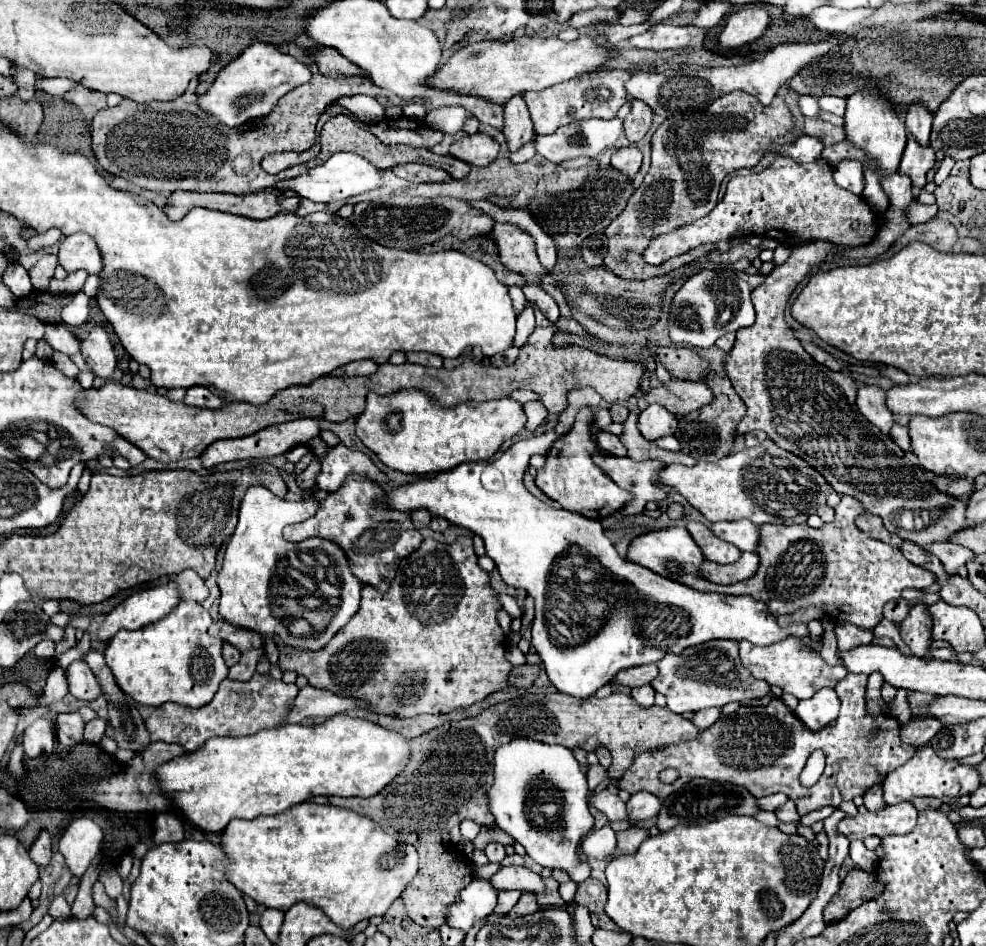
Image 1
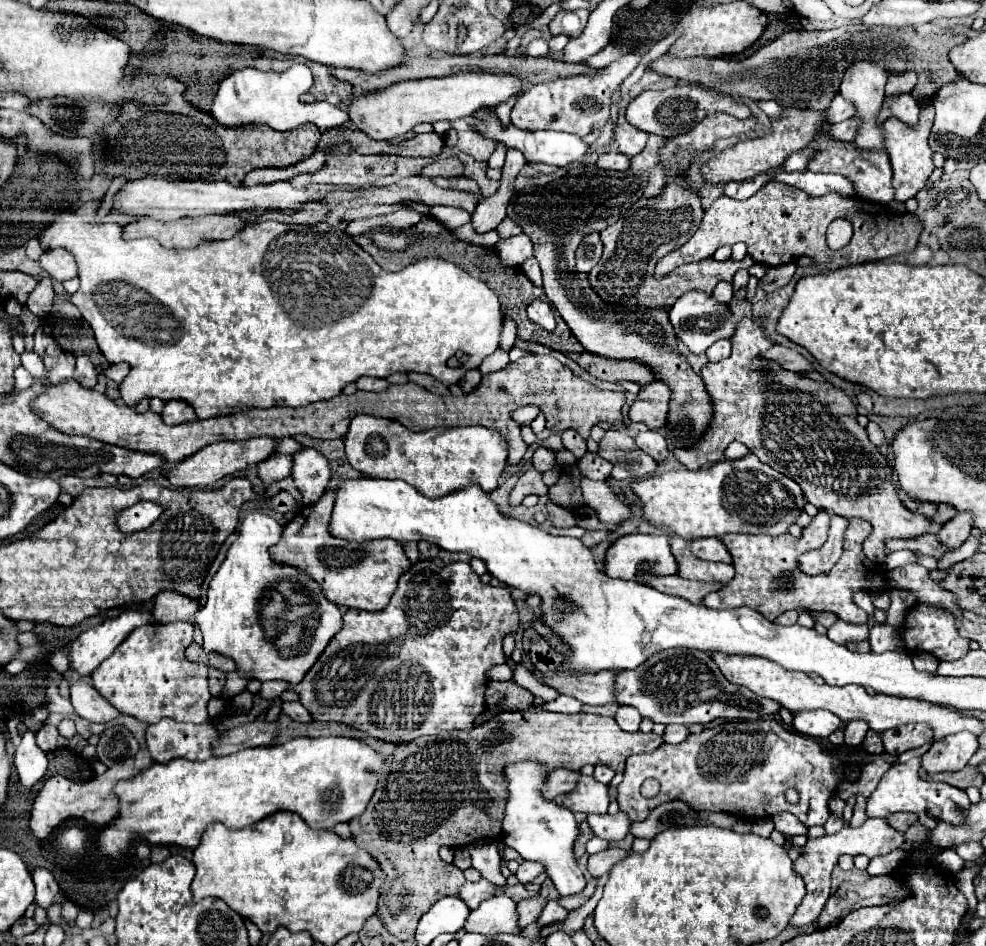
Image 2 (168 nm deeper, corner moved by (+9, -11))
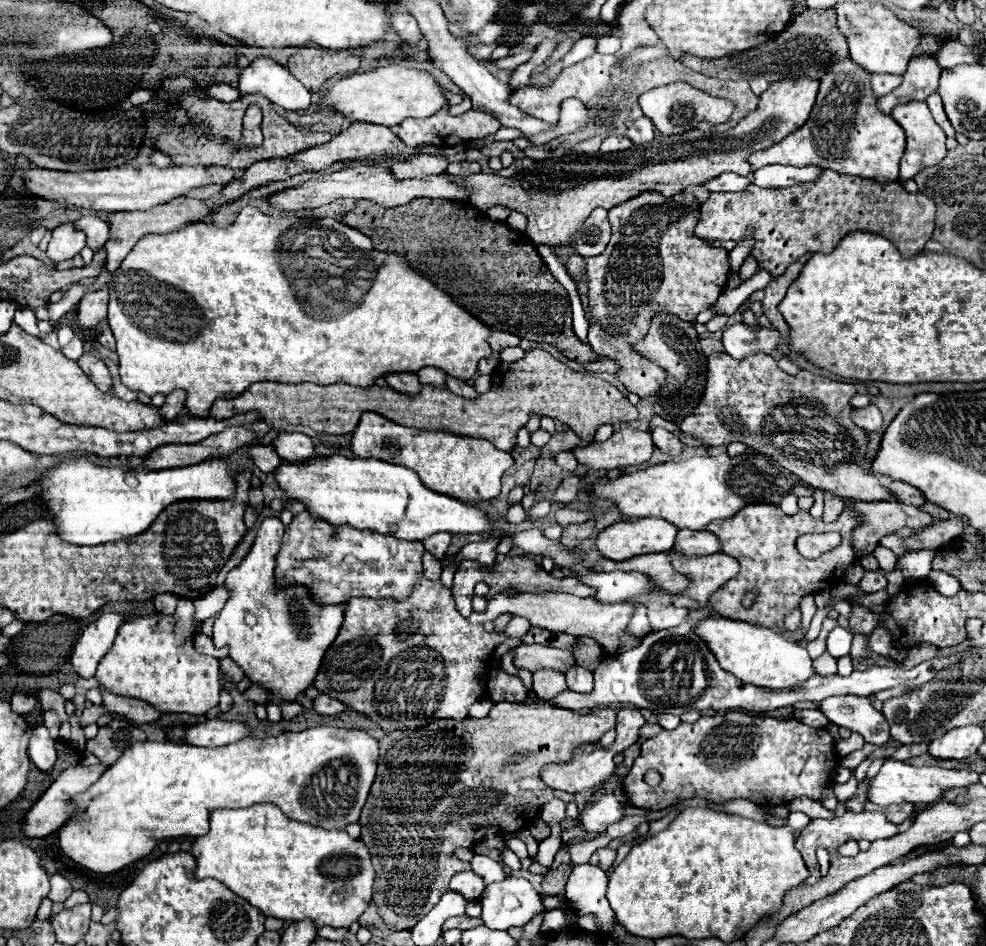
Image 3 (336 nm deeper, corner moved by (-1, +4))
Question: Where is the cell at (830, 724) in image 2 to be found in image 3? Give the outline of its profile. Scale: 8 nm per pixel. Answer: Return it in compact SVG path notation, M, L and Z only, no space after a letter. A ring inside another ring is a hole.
M858 695L826 697L820 703L820 711L838 727L846 727L854 733L860 733L866 743L884 745L890 737L888 721L880 711L872 707L868 697Z

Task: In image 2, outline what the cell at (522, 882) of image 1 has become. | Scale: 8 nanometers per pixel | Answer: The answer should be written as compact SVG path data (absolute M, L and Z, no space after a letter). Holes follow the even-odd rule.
M482 878L482 880L478 880L478 882L466 882L466 884L460 888L458 896L474 910L474 908L478 908L478 904L480 904L482 900L488 900L490 896L494 896L496 890L498 890L496 884L492 884L492 882L488 882L488 880Z

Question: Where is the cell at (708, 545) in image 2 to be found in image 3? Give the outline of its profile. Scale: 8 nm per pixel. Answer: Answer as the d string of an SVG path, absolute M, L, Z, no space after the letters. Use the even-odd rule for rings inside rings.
M682 529L676 535L676 543L672 547L674 553L680 553L684 557L700 557L700 555L712 555L720 551L720 541L706 531L690 531Z

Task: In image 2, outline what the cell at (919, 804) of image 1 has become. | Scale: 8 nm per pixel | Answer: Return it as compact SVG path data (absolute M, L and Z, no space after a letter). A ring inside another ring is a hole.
M896 812L896 814L890 814L886 820L888 820L888 824L890 824L892 828L906 832L914 822L918 822L918 816L914 816L914 814L900 814L900 812Z

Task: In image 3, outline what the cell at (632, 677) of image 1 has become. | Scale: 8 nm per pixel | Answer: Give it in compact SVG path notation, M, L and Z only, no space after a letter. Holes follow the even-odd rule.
M518 645L510 649L514 657L514 665L518 669L528 669L528 671L538 671L538 669L556 669L556 671L568 671L570 667L576 665L572 651L566 649L556 649L556 647L546 647L546 645Z

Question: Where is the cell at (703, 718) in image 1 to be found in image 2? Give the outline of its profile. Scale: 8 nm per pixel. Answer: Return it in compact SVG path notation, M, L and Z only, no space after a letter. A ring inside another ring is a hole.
M670 724L670 726L666 726L664 742L666 742L666 744L680 744L680 742L686 740L688 736L690 736L688 726L682 726L682 724Z

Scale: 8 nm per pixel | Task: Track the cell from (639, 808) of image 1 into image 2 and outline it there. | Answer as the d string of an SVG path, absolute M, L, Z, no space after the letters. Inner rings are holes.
M624 812L618 814L606 814L606 816L598 816L592 814L588 816L588 824L594 830L596 836L612 842L612 840L622 840L628 832L630 832L630 818Z

